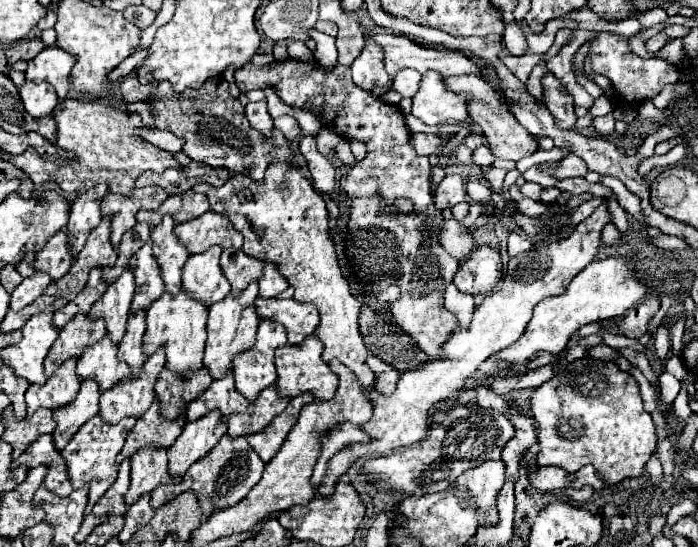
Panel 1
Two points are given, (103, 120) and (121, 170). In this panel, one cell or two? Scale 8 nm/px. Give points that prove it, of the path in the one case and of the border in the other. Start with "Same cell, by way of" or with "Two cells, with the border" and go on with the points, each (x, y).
Same cell, by way of (118, 165)

